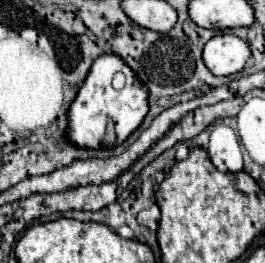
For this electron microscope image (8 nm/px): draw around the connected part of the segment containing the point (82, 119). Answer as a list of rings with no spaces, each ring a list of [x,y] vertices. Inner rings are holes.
[[[103,54],[93,62],[87,80],[83,82],[77,98],[73,100],[73,104],[69,108],[67,138],[77,146],[101,148],[107,128],[113,126],[113,130],[117,134],[115,144],[121,144],[133,130],[137,130],[141,126],[147,112],[149,112],[147,86],[135,76],[135,72],[131,72],[131,68],[127,68],[127,64],[123,64],[123,60],[119,60],[119,56]],[[117,72],[121,72],[125,76],[125,84],[119,90],[113,88],[113,78]]]

